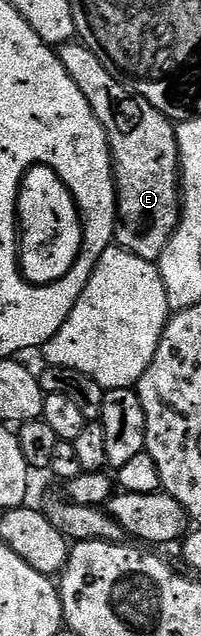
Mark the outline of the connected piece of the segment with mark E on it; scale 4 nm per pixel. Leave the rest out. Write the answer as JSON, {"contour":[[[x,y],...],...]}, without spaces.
{"contour":[[[82,42],[60,44],[57,51],[59,60],[65,66],[69,78],[73,78],[73,82],[77,82],[77,90],[81,90],[81,94],[85,94],[93,114],[101,122],[101,126],[107,135],[107,144],[111,147],[111,166],[115,170],[115,193],[119,199],[119,223],[115,226],[115,244],[126,250],[129,254],[137,254],[137,258],[158,262],[165,250],[165,246],[171,241],[175,227],[179,225],[179,213],[181,211],[181,177],[179,175],[179,147],[175,137],[176,125],[168,120],[167,117],[161,115],[152,104],[145,102],[145,98],[141,98],[137,93],[128,90],[124,84],[117,82],[117,78],[113,78],[113,74],[109,74],[109,70],[105,70],[105,66],[101,66],[101,58],[97,58],[97,54],[93,54],[93,50],[89,50]]]}

